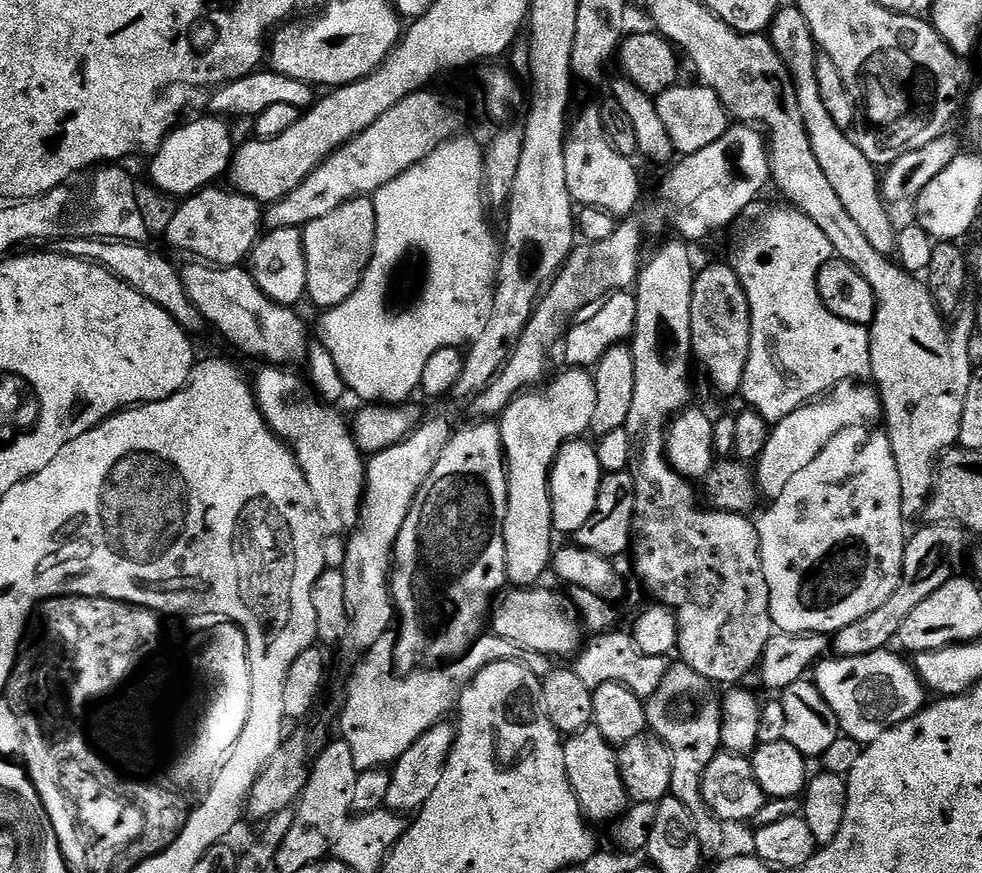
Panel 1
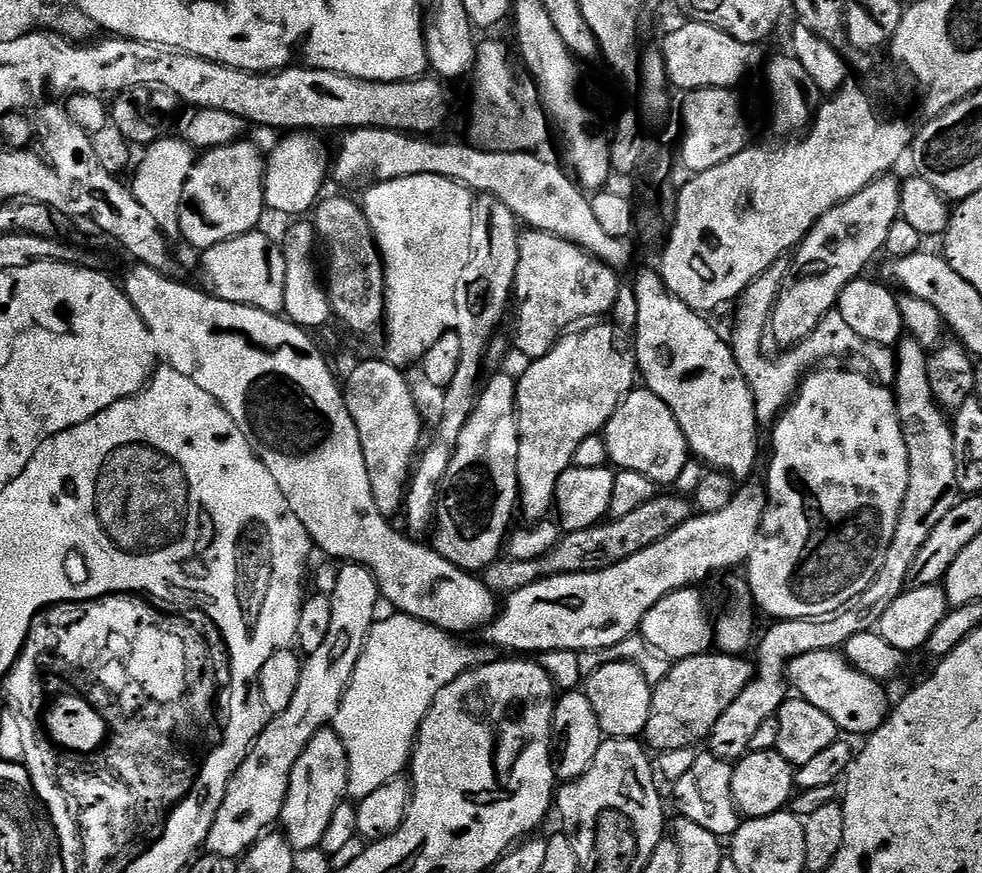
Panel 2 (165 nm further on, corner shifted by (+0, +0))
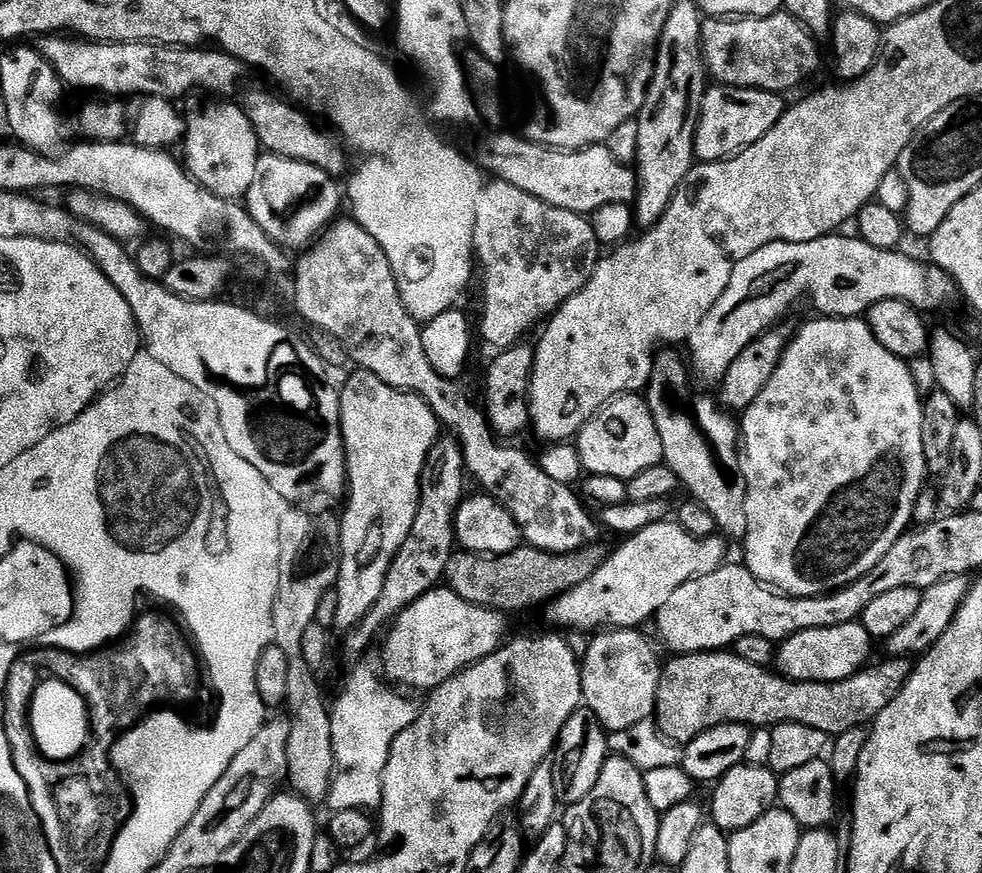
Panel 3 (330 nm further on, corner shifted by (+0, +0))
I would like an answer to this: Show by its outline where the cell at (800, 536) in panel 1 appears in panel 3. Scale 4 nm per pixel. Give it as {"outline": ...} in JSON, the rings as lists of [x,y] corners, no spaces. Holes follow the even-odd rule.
{"outline":[[[815,319],[816,320],[810,321],[809,324],[802,325],[801,328],[797,330],[796,336],[794,332],[794,335],[787,343],[786,349],[784,349],[784,352],[781,354],[781,360],[778,362],[777,369],[774,370],[773,376],[770,378],[769,382],[766,383],[762,392],[758,394],[758,398],[755,398],[753,404],[742,412],[744,421],[741,419],[738,424],[738,448],[742,453],[740,457],[740,473],[744,475],[744,481],[746,482],[746,494],[744,495],[744,505],[746,506],[746,534],[742,541],[742,547],[744,547],[744,557],[742,557],[742,560],[747,568],[756,575],[757,580],[759,580],[761,584],[794,597],[822,596],[826,592],[834,592],[838,588],[845,588],[848,584],[853,584],[858,578],[862,578],[862,574],[869,572],[871,568],[884,557],[886,550],[890,550],[890,546],[894,546],[894,542],[898,542],[898,538],[909,531],[910,525],[913,523],[912,508],[916,504],[916,500],[920,496],[920,493],[925,491],[926,484],[924,484],[924,478],[926,479],[929,475],[927,460],[923,456],[921,437],[924,400],[922,399],[919,388],[915,384],[914,378],[911,376],[909,365],[905,363],[903,359],[892,354],[886,346],[882,346],[882,343],[876,340],[875,334],[872,333],[867,319]]]}

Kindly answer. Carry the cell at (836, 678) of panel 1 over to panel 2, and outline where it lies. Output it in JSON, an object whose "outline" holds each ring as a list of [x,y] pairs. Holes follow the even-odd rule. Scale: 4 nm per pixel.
{"outline":[[[811,651],[788,664],[786,679],[791,689],[811,705],[817,706],[845,735],[864,738],[876,732],[890,711],[890,700],[879,681],[862,674],[839,651]],[[797,691],[797,692],[796,692]]]}

